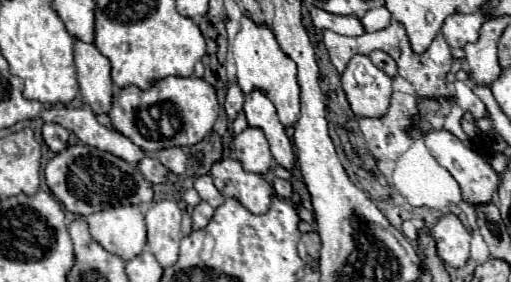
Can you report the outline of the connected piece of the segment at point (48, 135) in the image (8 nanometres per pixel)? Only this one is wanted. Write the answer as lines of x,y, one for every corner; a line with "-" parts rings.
45,124
43,126
43,140
51,152
61,152
63,148
67,148
69,132
59,124

